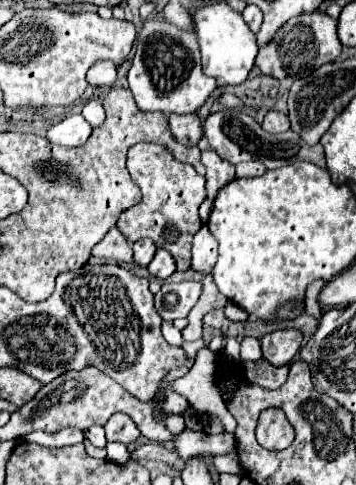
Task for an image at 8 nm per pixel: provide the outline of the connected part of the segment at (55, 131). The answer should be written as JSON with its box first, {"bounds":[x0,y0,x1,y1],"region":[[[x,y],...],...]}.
{"bounds":[47,114,93,146],"region":[[[73,114],[67,116],[65,120],[61,120],[59,124],[51,126],[47,130],[47,138],[53,144],[61,144],[61,146],[81,146],[89,140],[93,128],[91,124],[81,116],[81,114]]]}

